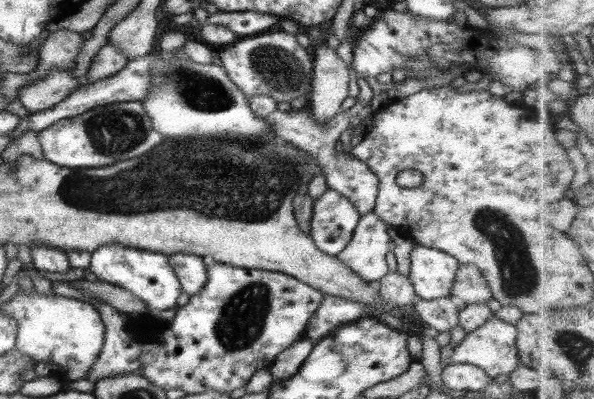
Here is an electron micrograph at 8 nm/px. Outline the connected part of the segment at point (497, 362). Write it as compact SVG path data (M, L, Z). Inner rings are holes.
M492 315L485 324L463 337L461 342L451 350L445 365L471 364L481 368L491 379L498 374L509 374L520 365L515 347L515 335L516 330L513 324L507 324Z

